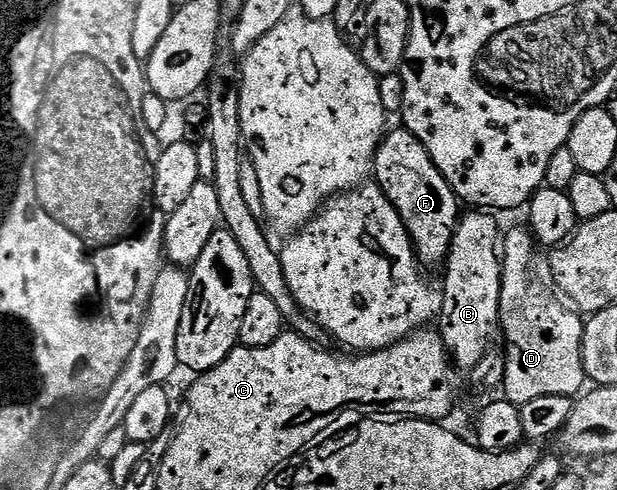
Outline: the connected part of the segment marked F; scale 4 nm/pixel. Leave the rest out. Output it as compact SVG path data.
M405 127L398 128L395 130L392 128L379 142L379 150L375 152L373 181L389 199L389 203L393 203L397 215L401 215L401 223L405 225L405 231L409 231L411 244L415 246L416 254L428 266L430 266L429 264L442 266L446 262L447 252L453 239L453 231L461 216L461 202L449 187L445 175L441 175L441 171L433 163L429 151L425 151L421 139L417 139L417 135L413 135Z

